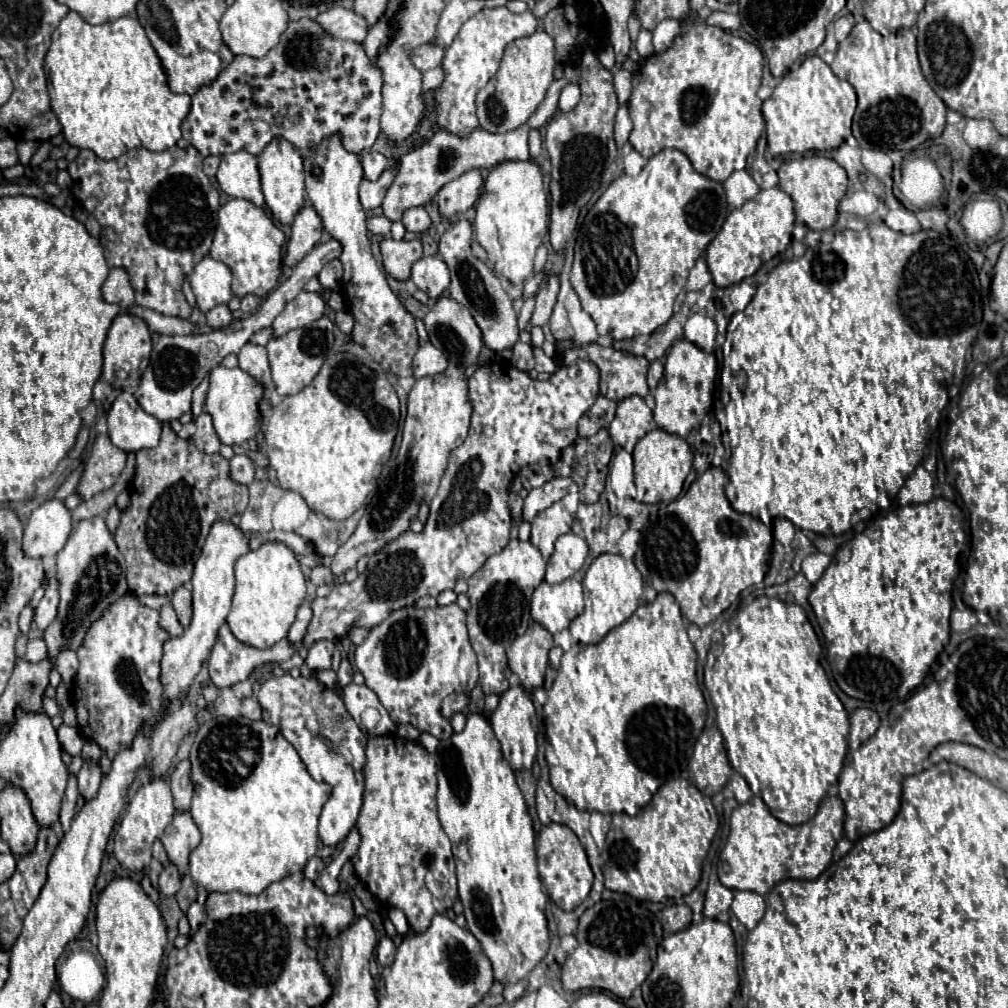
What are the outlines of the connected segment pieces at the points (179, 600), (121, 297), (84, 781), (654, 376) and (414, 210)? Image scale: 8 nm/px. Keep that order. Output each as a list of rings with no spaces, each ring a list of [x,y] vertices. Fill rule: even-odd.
[[[179,587],[173,593],[173,607],[179,617],[179,623],[183,627],[189,627],[189,623],[191,623],[191,591],[185,587]]]
[[[115,267],[109,271],[109,277],[105,279],[101,293],[107,303],[115,303],[121,309],[129,309],[135,299],[133,287],[129,283],[129,275],[125,275],[123,267]]]
[[[91,761],[89,763],[83,763],[81,771],[77,773],[77,781],[79,781],[79,793],[83,795],[85,801],[97,797],[101,779],[103,779],[103,773],[101,773],[101,767],[99,765],[95,765]]]
[[[659,359],[651,361],[649,375],[647,375],[647,381],[649,381],[649,389],[651,389],[651,391],[657,387],[657,383],[659,383],[659,379],[661,379],[661,375],[663,375],[663,361],[659,361]]]
[[[411,207],[409,211],[405,211],[401,221],[407,231],[415,231],[415,233],[423,233],[431,225],[431,219],[429,219],[425,207]]]

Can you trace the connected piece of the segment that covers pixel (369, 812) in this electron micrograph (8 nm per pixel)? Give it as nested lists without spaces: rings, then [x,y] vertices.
[[[395,735],[369,737],[365,753],[367,753],[365,793],[363,793],[363,807],[357,819],[361,845],[355,857],[351,859],[351,863],[353,863],[355,875],[363,881],[363,885],[383,905],[401,909],[409,921],[411,931],[421,933],[421,931],[427,931],[433,915],[445,913],[459,899],[451,841],[437,819],[435,755],[427,753],[427,749],[419,745],[417,741],[409,741]]]

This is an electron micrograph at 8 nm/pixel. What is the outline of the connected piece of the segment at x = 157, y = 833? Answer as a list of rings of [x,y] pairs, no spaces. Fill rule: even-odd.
[[[153,779],[147,785],[141,785],[137,789],[135,797],[129,801],[125,815],[119,823],[119,829],[113,837],[113,855],[115,855],[117,863],[131,873],[145,871],[151,863],[153,841],[165,833],[165,827],[171,823],[173,813],[175,813],[175,807],[173,807],[173,799],[171,799],[171,789],[165,779]]]

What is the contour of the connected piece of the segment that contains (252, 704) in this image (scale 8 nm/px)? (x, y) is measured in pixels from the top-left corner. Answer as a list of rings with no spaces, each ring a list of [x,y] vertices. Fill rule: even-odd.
[[[245,697],[241,701],[241,715],[247,717],[247,719],[261,719],[261,705],[257,703],[257,699],[253,697]]]

